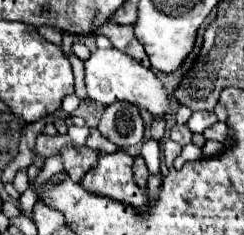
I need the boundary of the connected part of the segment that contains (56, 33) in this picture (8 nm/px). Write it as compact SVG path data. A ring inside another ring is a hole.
M38 26L36 30L38 30L46 40L50 40L52 44L56 44L56 46L62 44L62 30L52 28L52 26Z

